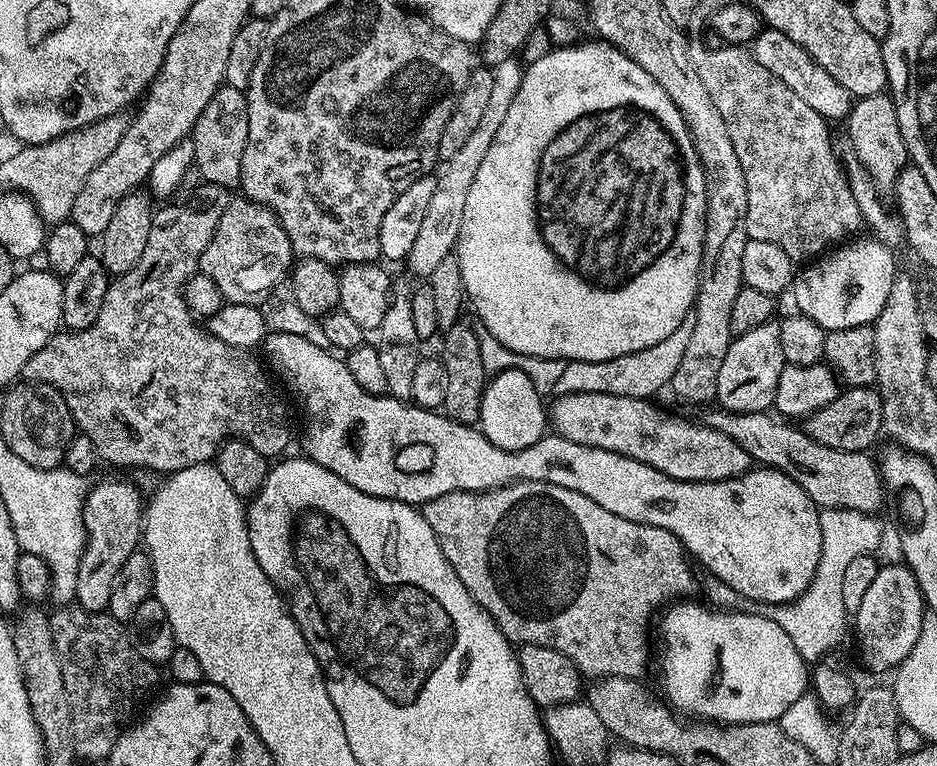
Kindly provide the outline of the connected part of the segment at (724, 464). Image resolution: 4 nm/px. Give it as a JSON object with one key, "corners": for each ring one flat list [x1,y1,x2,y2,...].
{"corners":[[566,394,555,399,550,404,550,424,556,427,555,435,646,462,646,466,654,466,654,470,662,470,662,474,675,480,722,482,751,472,754,467,752,456,734,438,702,422,691,424,676,416,663,416,648,400,614,394]]}

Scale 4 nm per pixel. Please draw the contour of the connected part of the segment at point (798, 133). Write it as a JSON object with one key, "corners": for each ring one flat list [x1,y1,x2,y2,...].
{"corners":[[695,38,689,39,688,42,690,62,694,62,696,68,701,70,707,70,707,68,740,68,740,81,732,88,733,100,728,101,721,99,718,103,718,111,720,111,722,119,726,122,726,130,730,133,730,142,734,142,734,150,738,153,738,162,742,162,742,174,746,174,746,194,748,195,748,205,746,206,746,231,748,232,748,239,761,240,762,242,774,242,778,246,782,246,782,250,786,250,786,254,790,254,790,258,793,262,811,261,813,258,819,257,821,254,829,251,833,246,839,245,849,234,859,233,856,231,862,228,858,202,854,198,854,194,848,185,845,169,843,167,839,168,839,166,836,165,836,156,832,153,831,142,828,141,829,121,825,120,822,114,818,114,818,110,810,110,810,106,806,106,806,102,802,102,802,98,798,98,798,94,794,94,794,90,790,90,790,86,786,86,786,82,774,78,774,74,770,74,770,70,766,70,766,66,758,66,756,64,756,59,753,58,751,51,749,51,747,47,719,47,720,48,707,48,702,41,695,40]]}

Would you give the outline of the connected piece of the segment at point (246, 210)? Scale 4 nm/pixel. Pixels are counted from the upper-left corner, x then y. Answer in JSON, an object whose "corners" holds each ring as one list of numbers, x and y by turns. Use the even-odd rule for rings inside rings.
{"corners":[[247,198,239,199,229,199,214,238,210,238,210,246,202,250,199,271,214,278,227,303,260,306,275,290,276,283,289,275,294,253,282,222,269,208]]}

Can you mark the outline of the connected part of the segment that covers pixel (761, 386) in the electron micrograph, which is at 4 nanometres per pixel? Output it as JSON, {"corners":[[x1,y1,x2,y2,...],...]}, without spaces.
{"corners":[[769,322,735,337,718,370,715,403,726,412,768,412,776,403,778,378,784,366,779,323]]}

